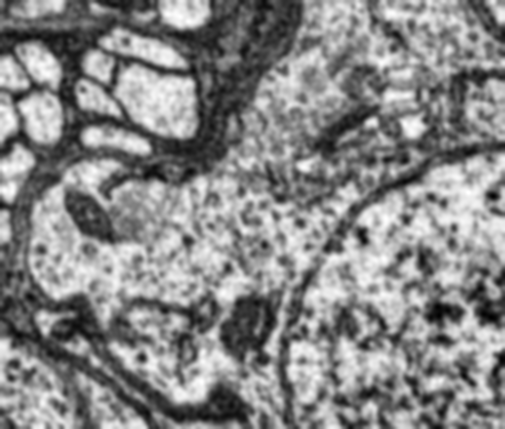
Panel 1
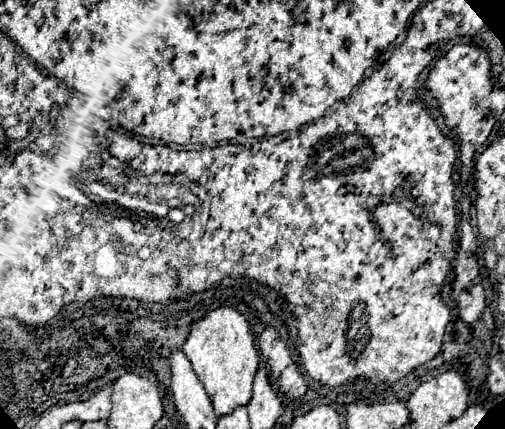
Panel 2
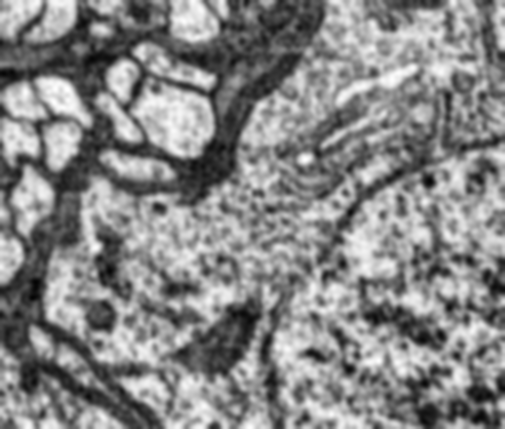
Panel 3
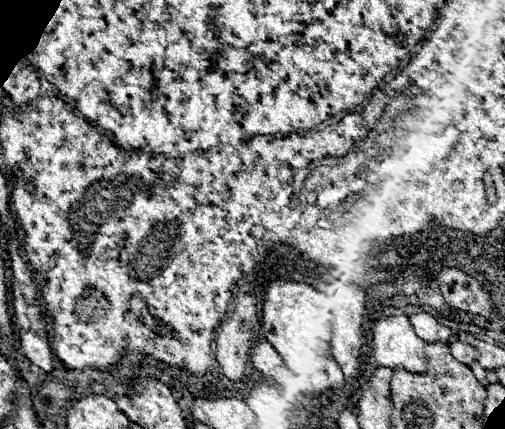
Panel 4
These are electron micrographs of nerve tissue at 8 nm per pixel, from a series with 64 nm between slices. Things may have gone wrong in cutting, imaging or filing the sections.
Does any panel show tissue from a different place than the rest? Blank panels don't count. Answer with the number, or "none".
none

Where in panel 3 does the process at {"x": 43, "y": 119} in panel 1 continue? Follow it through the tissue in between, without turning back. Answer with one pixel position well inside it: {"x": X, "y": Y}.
{"x": 62, "y": 141}

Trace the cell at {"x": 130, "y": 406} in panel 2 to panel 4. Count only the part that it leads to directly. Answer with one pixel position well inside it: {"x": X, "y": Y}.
{"x": 395, "y": 343}

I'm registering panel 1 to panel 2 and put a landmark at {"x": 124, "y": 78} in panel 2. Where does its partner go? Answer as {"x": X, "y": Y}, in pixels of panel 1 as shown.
{"x": 439, "y": 214}

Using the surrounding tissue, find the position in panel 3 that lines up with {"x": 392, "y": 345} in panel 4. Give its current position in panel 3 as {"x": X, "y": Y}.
{"x": 190, "y": 31}

